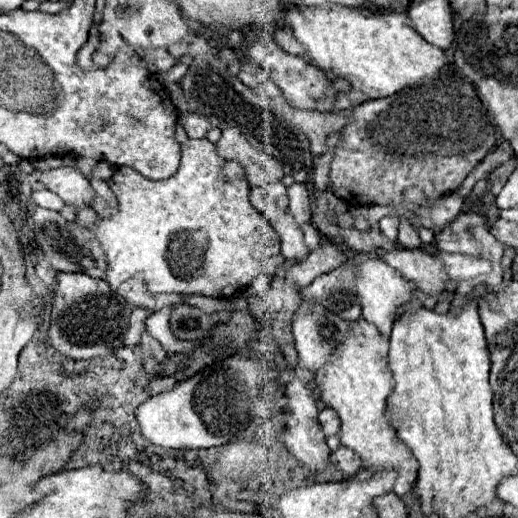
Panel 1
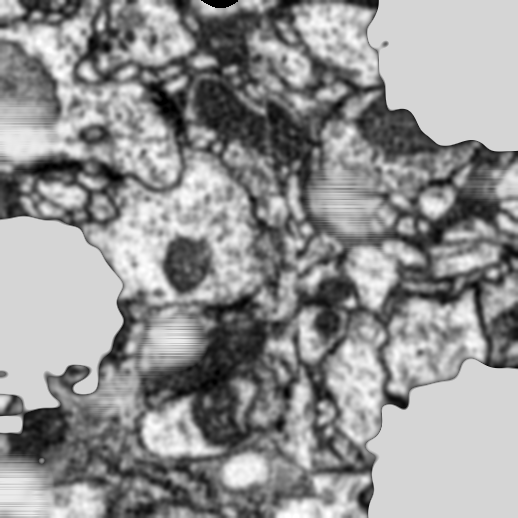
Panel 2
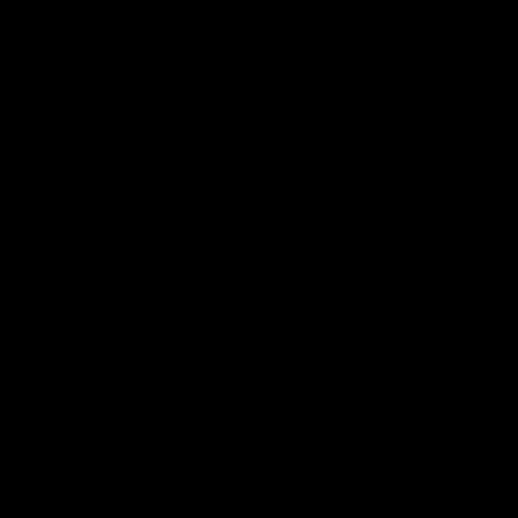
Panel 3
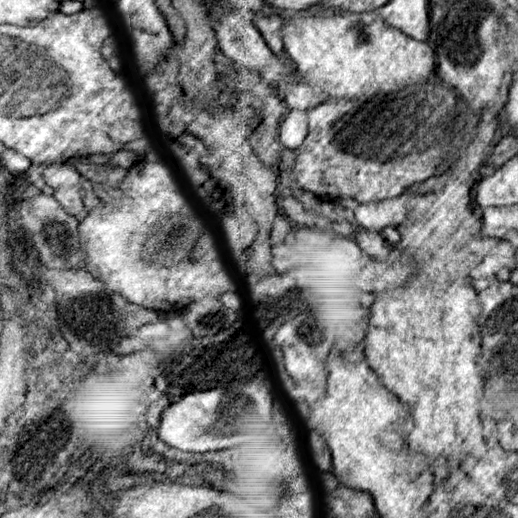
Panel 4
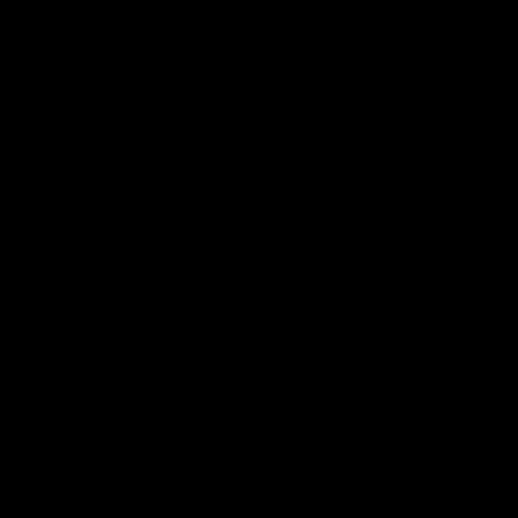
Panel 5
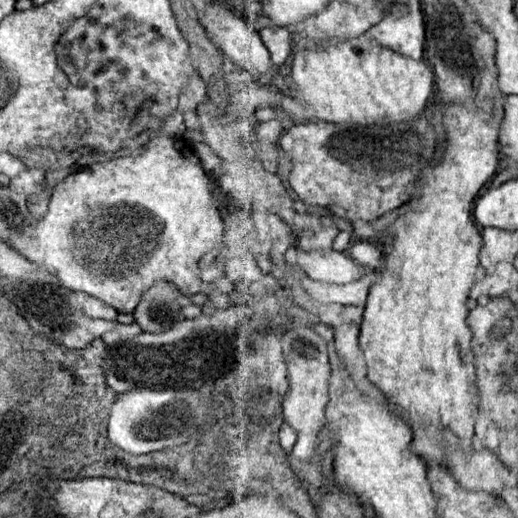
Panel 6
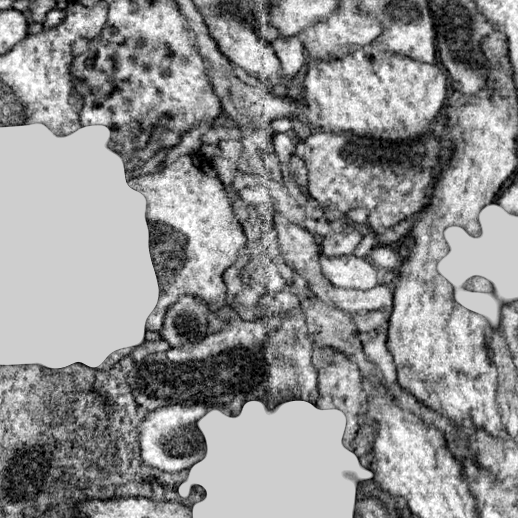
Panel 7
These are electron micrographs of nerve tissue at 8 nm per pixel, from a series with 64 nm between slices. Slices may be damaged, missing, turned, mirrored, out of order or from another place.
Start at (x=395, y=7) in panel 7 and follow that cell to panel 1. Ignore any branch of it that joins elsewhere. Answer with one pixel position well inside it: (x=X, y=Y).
(x=433, y=18)

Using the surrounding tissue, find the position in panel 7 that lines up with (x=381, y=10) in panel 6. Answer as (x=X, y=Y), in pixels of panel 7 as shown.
(x=392, y=15)

